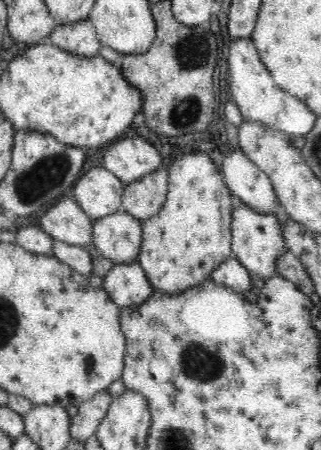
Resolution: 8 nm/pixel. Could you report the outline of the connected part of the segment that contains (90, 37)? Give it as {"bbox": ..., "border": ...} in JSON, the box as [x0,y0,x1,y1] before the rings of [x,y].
{"bbox":[48,18,100,58],"border":[[[89,18],[77,23],[57,25],[48,41],[72,55],[90,58],[100,52],[100,40]]]}

